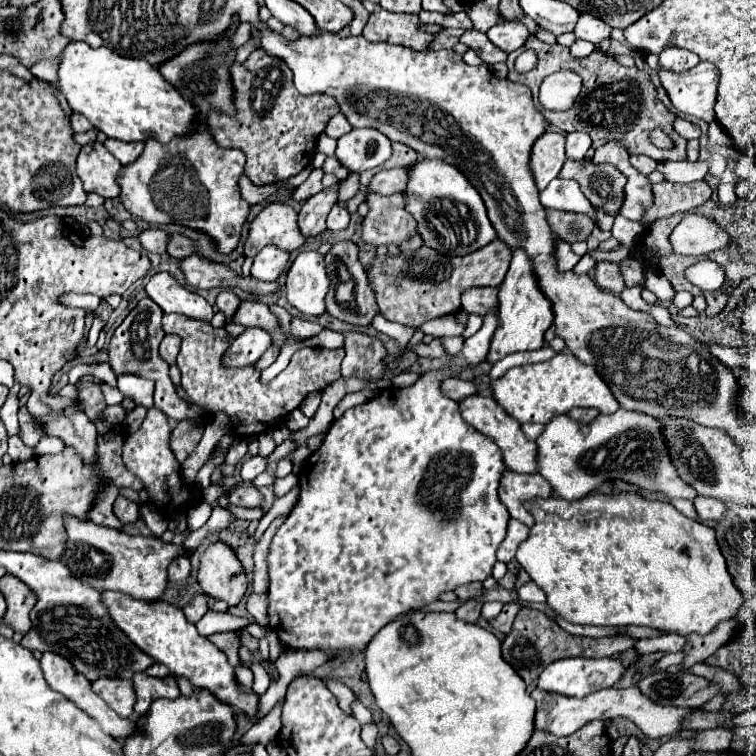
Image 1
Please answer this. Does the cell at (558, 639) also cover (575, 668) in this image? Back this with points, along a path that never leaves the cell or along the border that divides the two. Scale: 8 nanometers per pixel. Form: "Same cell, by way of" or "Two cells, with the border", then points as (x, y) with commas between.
Two cells, with the border (537, 688), (542, 671), (547, 666), (550, 666), (550, 663), (554, 663), (554, 661), (567, 658), (603, 659), (616, 657)

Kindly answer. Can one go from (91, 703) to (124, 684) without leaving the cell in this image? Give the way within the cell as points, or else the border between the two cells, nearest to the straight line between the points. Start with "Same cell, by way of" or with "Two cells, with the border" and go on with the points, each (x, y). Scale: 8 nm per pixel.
Two cells, with the border (91, 684), (92, 691), (99, 695), (118, 715), (121, 715), (123, 718), (134, 717)

